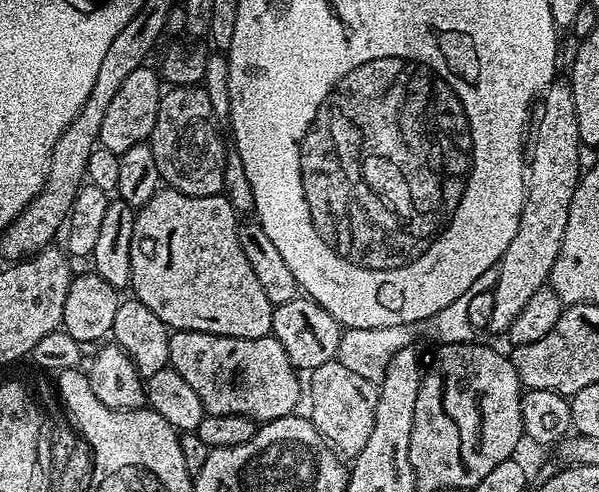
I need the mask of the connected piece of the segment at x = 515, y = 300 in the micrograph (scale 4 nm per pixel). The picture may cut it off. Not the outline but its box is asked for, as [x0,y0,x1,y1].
[488,77,583,333]

